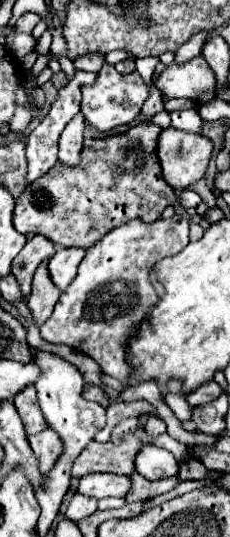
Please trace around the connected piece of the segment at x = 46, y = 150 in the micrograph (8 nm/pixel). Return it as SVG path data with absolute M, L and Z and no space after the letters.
M76 71L76 75L74 75L74 79L72 81L68 81L68 85L66 87L62 87L60 91L58 91L58 97L56 97L56 101L52 103L52 107L50 107L50 111L48 111L48 115L44 117L44 121L40 121L38 125L36 125L36 129L28 135L28 141L26 141L26 159L28 159L28 181L32 183L32 181L36 181L36 179L40 179L42 175L46 175L52 167L54 167L54 163L58 161L58 137L60 137L60 133L64 131L64 127L68 125L68 121L80 111L80 99L82 99L82 85L86 85L86 83L94 83L96 81L96 75L94 73L86 73L86 71Z

